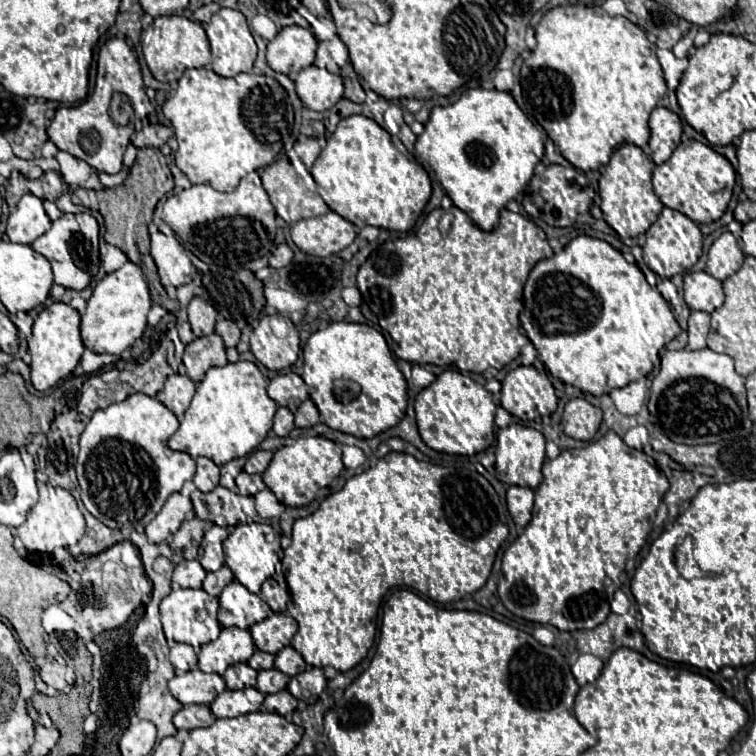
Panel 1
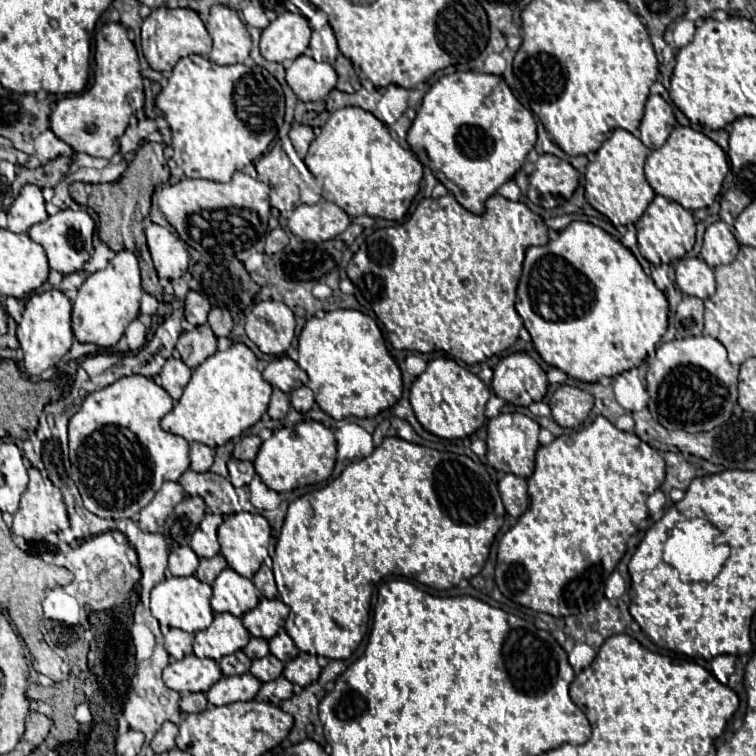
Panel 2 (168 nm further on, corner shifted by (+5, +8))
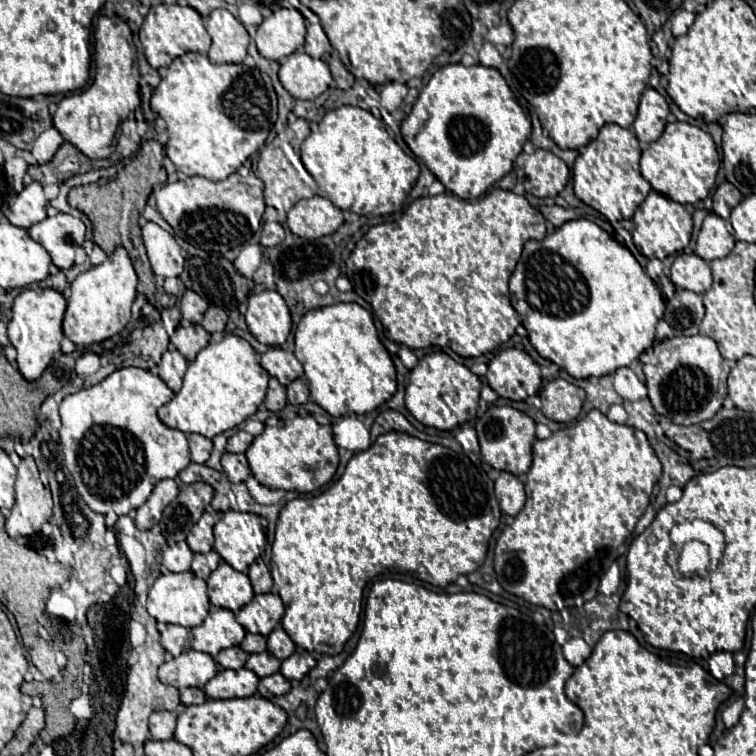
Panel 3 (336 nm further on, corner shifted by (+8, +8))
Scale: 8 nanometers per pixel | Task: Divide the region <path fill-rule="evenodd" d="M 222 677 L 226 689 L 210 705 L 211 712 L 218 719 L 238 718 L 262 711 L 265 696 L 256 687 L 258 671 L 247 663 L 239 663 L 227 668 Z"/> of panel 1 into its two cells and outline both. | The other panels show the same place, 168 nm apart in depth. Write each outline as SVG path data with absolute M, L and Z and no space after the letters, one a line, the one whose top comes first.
M239 663L227 668L222 677L226 682L226 689L244 690L249 687L256 687L258 671L247 663Z
M257 687L244 690L225 689L210 705L210 710L218 718L238 718L243 714L262 711L265 696Z

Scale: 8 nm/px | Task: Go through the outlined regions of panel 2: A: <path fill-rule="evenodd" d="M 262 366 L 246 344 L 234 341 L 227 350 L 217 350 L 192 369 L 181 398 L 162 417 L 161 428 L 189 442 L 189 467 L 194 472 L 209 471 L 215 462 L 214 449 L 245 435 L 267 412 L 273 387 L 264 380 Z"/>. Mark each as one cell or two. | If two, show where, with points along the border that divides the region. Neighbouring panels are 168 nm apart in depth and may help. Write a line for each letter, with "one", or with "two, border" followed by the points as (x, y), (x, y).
A: two, border (189, 442), (194, 440), (201, 441), (213, 450)

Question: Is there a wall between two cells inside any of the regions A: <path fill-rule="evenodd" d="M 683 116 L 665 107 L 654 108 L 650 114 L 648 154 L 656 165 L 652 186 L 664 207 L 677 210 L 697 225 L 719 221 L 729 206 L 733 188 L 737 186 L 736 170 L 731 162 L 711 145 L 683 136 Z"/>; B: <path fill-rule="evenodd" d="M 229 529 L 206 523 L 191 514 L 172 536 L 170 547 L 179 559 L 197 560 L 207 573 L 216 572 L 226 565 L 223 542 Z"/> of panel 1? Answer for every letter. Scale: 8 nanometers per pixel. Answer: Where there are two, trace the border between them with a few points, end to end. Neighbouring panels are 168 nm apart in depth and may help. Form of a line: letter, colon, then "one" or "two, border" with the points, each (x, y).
A: two, border (683, 136), (672, 154), (665, 161), (656, 165)
B: two, border (206, 523), (203, 527), (203, 536), (196, 559)

